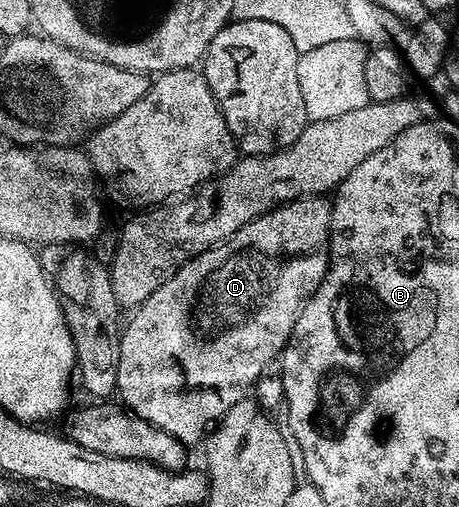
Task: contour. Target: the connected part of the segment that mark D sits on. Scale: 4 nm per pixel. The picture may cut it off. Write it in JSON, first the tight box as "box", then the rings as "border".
{"box":[117,195,331,445],"border":[[[309,195],[307,199],[293,199],[290,203],[285,203],[283,207],[277,207],[275,211],[264,213],[256,217],[244,229],[240,229],[223,243],[217,243],[214,247],[209,247],[204,253],[200,253],[195,259],[189,259],[183,267],[148,301],[144,301],[138,307],[133,308],[130,320],[125,320],[121,328],[122,340],[120,341],[120,369],[118,370],[117,394],[122,394],[121,402],[135,415],[140,416],[144,421],[164,429],[164,433],[172,433],[181,443],[193,445],[201,444],[207,438],[208,432],[217,424],[223,415],[232,409],[241,399],[247,398],[254,390],[254,384],[259,382],[269,363],[275,362],[286,350],[286,344],[290,342],[290,334],[294,331],[294,326],[298,320],[298,315],[302,311],[302,305],[314,294],[318,286],[322,284],[322,278],[326,276],[326,270],[330,268],[330,208],[331,200],[326,197]]]}

